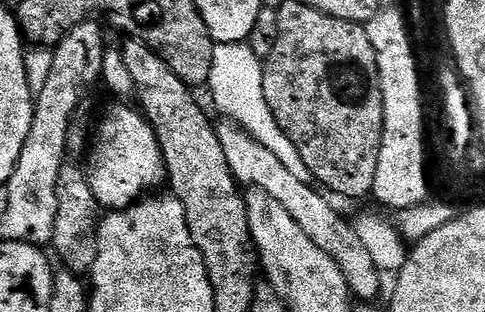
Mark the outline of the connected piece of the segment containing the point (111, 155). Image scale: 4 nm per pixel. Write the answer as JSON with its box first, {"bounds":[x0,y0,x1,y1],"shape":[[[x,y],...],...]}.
{"bounds":[87,103,166,210],"shape":[[[127,103],[114,104],[101,118],[100,129],[95,129],[94,143],[87,157],[90,190],[94,190],[94,198],[104,210],[129,208],[153,190],[159,189],[156,187],[160,183],[163,185],[166,180],[164,155],[148,119],[135,107],[127,108]]]}

